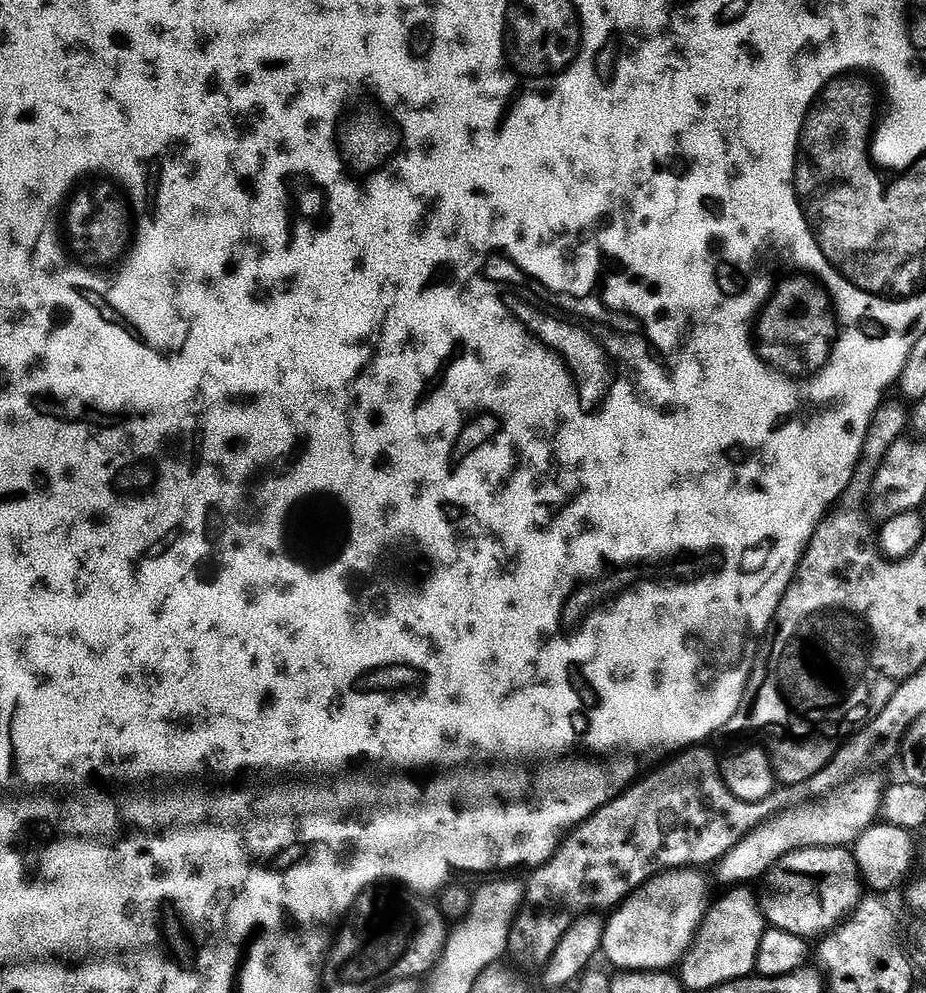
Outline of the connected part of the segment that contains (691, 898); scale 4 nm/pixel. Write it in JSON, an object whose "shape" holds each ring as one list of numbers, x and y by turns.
{"shape":[[673,870,653,875,607,917,602,956,616,970,668,970,683,957,704,918,704,880,696,870]]}

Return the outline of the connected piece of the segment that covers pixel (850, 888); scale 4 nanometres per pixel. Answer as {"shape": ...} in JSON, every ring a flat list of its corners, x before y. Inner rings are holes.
{"shape":[[847,847,842,848,798,848,788,852,773,864,762,877,764,893,758,896,758,903,765,921,773,928,781,928,795,936,819,937,836,927,851,913,862,899,862,877,856,867,855,855]]}

